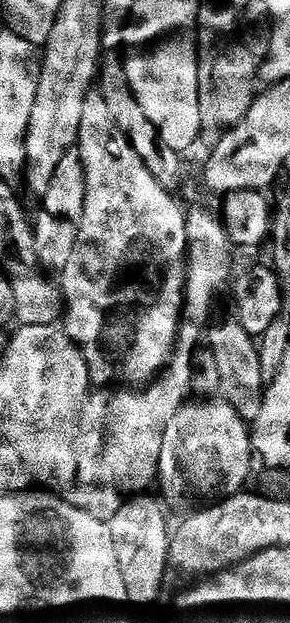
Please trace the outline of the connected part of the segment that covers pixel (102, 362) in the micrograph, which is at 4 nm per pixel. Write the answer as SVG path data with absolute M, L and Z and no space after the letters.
M92 89L83 100L83 114L79 121L79 137L75 148L83 161L85 180L87 181L87 197L83 201L83 221L79 225L79 238L75 240L75 249L67 260L67 265L59 272L59 286L63 300L63 330L69 340L83 353L89 369L89 379L95 385L148 385L169 366L173 349L177 346L181 329L181 313L185 306L185 274L189 272L189 242L187 241L186 208L180 207L173 198L174 192L169 191L143 165L139 153L131 149L131 141L115 125L107 101L100 89Z

